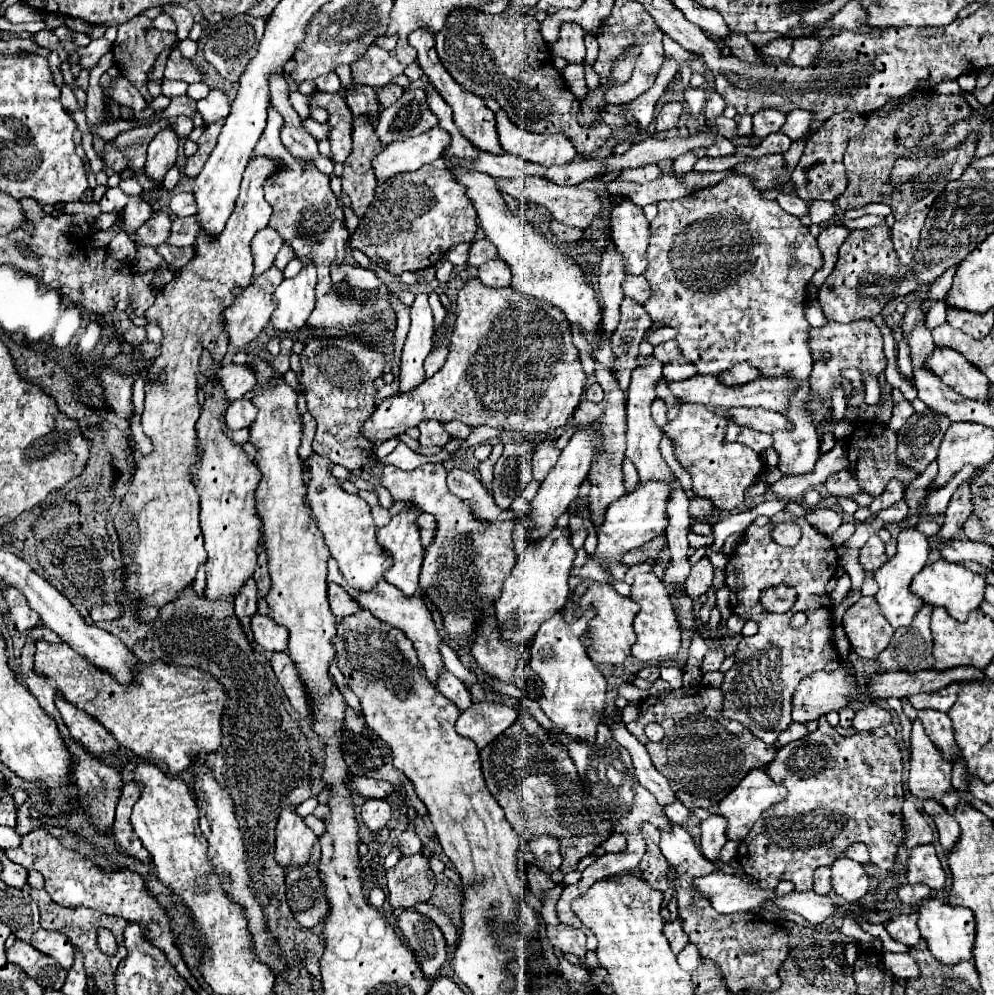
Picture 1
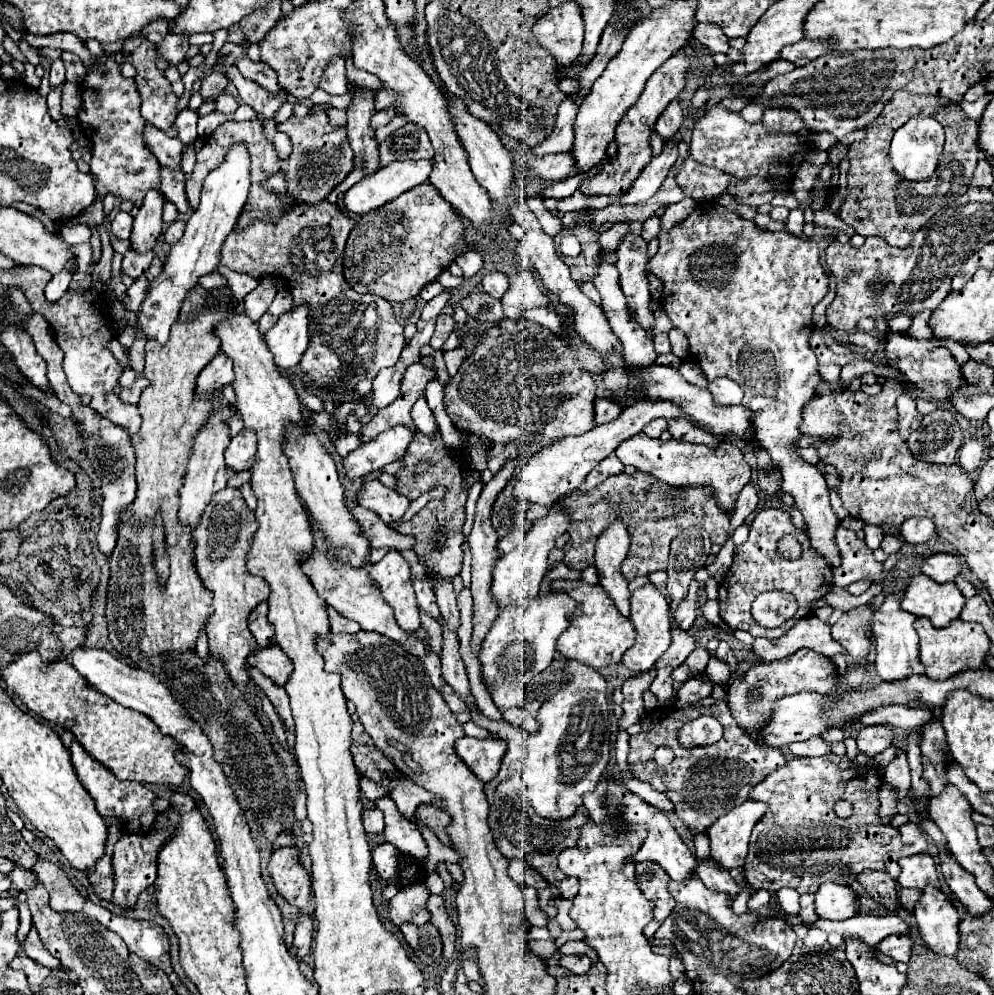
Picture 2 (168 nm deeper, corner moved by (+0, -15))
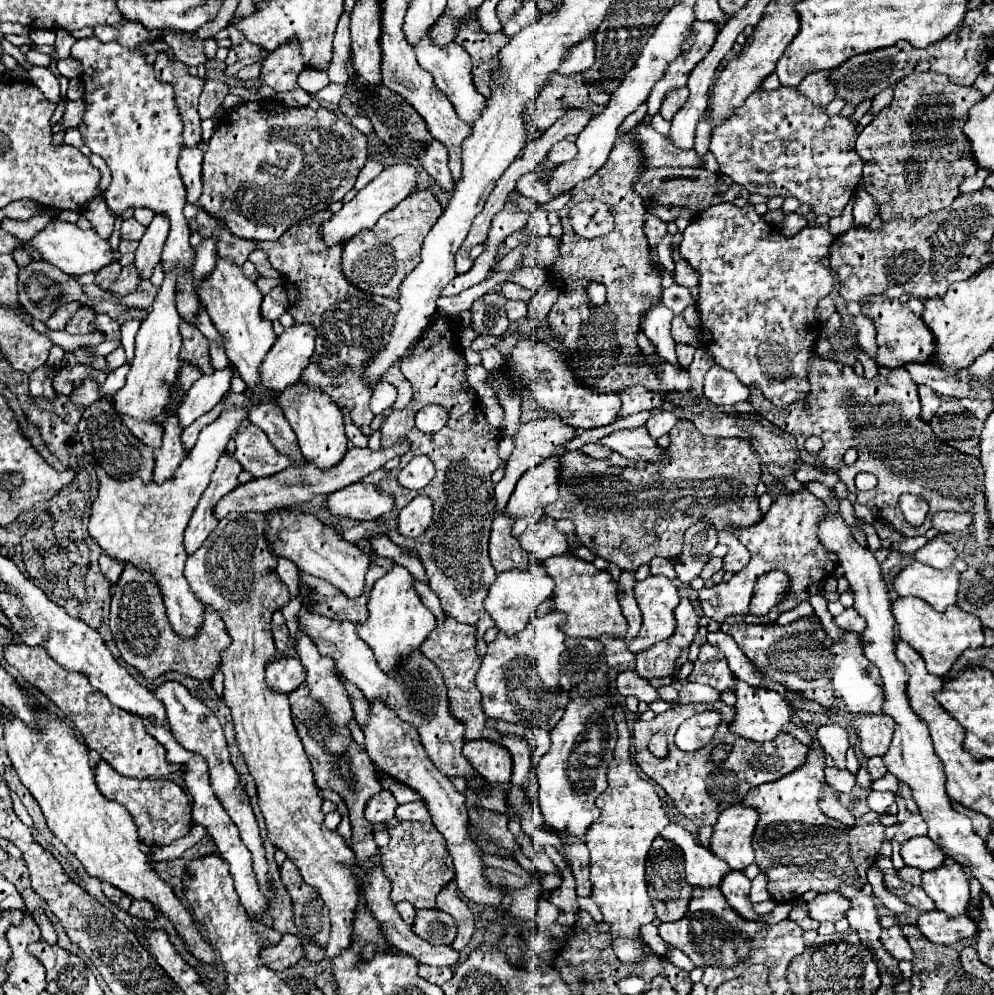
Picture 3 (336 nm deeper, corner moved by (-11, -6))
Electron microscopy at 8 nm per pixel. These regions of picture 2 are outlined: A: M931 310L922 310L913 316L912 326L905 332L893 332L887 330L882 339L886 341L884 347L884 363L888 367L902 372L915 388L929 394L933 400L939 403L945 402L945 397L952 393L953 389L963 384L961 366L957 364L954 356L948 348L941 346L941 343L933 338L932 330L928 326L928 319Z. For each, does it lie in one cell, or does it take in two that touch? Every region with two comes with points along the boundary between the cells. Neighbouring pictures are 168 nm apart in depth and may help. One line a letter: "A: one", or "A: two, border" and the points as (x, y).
A: two, border (906, 331), (918, 339), (932, 338)

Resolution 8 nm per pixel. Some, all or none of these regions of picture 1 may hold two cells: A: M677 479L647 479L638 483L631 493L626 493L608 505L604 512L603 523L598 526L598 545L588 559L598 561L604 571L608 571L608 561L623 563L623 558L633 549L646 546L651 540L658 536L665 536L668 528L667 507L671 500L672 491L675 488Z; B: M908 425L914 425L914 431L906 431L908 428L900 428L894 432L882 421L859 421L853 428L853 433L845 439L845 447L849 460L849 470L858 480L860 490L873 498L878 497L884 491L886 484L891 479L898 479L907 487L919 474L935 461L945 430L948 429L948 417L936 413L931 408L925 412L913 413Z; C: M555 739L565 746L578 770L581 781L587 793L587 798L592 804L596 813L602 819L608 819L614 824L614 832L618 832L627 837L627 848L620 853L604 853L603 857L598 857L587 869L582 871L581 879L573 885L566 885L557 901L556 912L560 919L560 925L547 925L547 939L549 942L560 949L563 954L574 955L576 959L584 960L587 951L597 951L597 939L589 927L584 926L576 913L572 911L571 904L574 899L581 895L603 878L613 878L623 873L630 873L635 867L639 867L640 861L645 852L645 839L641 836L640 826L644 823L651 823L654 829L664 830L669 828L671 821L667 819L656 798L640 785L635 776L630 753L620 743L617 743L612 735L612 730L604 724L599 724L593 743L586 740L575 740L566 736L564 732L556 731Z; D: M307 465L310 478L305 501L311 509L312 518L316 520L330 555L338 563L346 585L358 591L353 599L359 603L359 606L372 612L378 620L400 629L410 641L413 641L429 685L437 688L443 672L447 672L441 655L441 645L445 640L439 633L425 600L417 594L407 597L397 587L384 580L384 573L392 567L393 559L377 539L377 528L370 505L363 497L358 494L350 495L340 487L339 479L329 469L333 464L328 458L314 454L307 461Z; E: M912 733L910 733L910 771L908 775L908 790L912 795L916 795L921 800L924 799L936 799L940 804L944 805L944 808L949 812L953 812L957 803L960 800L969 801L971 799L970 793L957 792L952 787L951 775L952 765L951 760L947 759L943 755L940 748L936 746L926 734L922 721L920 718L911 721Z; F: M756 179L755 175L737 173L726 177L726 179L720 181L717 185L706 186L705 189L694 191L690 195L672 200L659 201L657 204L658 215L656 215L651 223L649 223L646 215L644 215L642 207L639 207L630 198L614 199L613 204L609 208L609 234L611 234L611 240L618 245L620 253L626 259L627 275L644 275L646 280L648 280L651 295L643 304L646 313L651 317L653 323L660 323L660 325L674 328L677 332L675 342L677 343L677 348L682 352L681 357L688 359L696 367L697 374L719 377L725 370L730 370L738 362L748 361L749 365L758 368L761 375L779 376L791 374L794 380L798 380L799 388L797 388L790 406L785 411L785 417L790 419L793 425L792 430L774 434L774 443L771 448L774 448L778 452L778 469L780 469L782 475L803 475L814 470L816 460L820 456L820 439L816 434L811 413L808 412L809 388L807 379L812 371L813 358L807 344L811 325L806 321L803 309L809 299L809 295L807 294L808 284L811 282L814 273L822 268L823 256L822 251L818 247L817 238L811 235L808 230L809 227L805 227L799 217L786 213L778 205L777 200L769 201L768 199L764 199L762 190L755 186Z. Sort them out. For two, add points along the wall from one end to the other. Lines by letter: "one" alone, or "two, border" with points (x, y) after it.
A: one
B: two, border (897, 432), (896, 461), (918, 474)
C: two, border (561, 923), (576, 926), (585, 935), (587, 950)
D: two, border (383, 578), (371, 591), (358, 592)
E: one
F: two, border (649, 223), (648, 244), (646, 247), (647, 265), (643, 274)

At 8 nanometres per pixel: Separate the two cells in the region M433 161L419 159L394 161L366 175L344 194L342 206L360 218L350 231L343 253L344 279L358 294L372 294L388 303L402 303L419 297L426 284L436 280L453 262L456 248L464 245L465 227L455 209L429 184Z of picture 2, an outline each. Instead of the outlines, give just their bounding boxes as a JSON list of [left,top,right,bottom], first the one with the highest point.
[[342,159,433,217],[343,184,466,303]]

